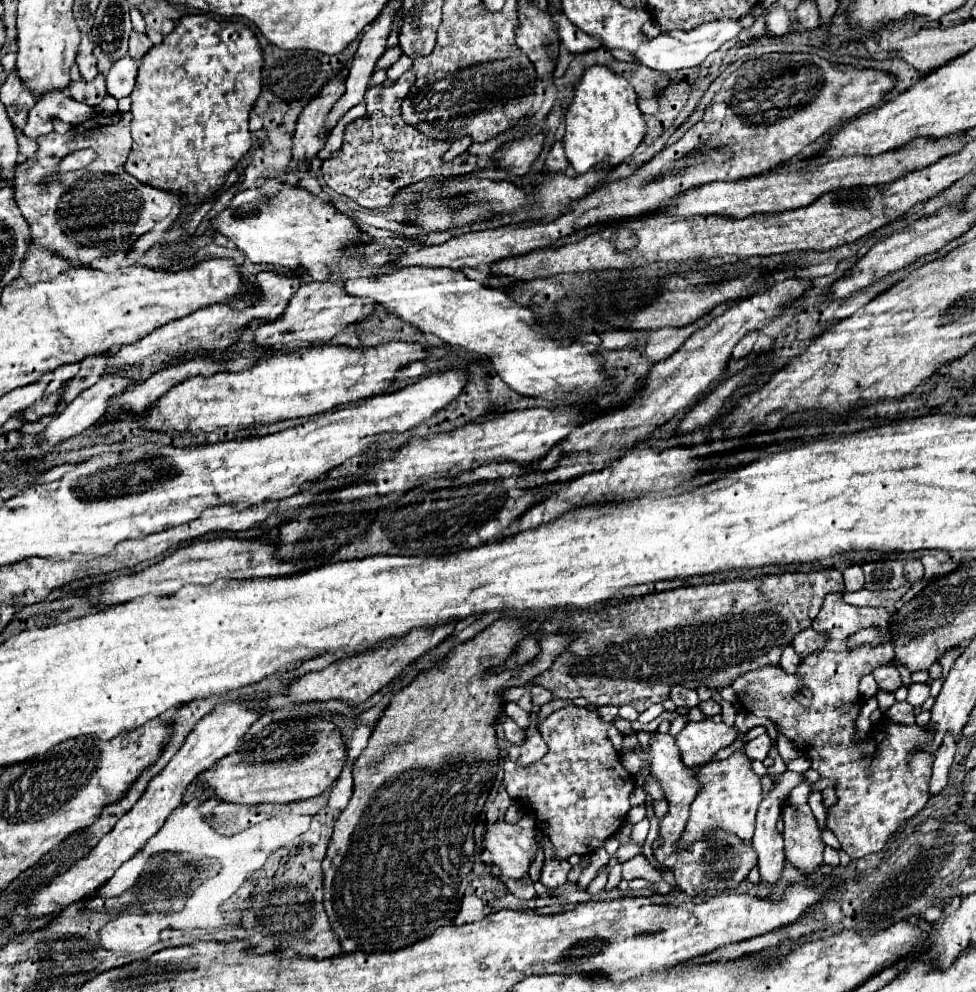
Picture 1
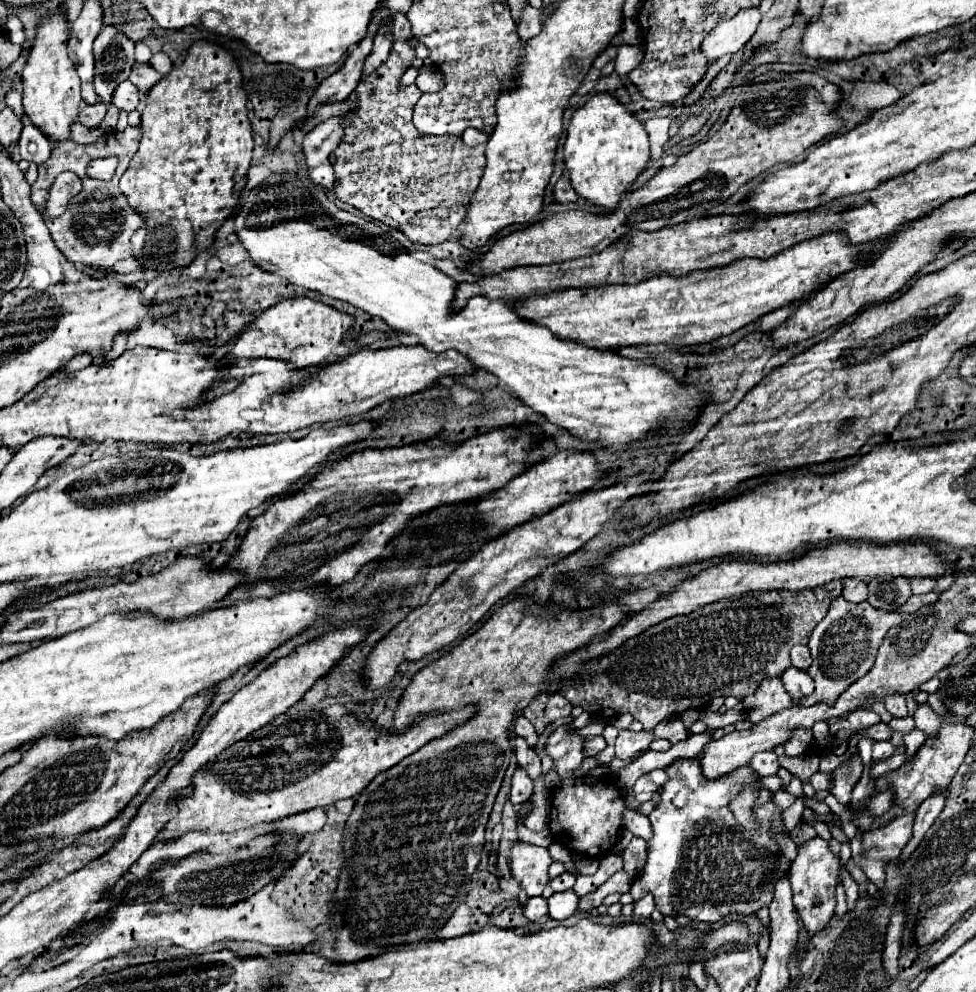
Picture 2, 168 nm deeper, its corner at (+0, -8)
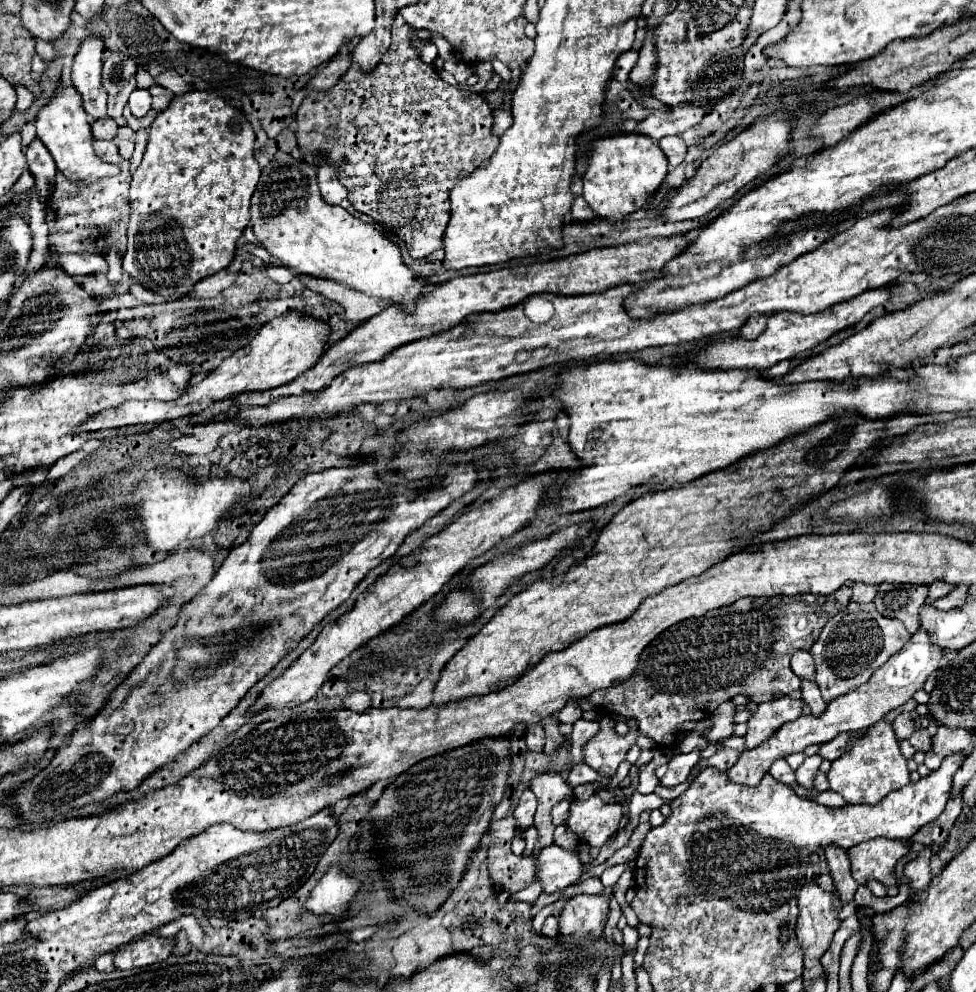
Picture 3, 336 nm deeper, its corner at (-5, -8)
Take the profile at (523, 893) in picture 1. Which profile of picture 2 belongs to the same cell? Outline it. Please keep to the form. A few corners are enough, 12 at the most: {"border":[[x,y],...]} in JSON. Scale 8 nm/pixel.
{"border":[[529,897],[523,915],[529,921],[539,921],[547,915],[543,897]]}

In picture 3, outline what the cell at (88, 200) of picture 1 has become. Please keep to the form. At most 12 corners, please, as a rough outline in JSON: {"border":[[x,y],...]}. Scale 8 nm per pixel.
{"border":[[94,139],[120,175],[74,185],[56,175],[52,197],[78,197],[78,215],[48,219],[56,253],[126,249],[128,161]]}

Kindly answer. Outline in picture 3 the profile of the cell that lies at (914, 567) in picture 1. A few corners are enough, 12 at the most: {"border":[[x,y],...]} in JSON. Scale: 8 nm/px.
{"border":[[942,581],[932,583],[928,601],[946,597],[954,587]]}

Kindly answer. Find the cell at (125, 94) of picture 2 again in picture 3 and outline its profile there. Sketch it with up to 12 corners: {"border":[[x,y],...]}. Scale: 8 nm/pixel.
{"border":[[136,89],[128,99],[134,117],[150,111],[150,93]]}

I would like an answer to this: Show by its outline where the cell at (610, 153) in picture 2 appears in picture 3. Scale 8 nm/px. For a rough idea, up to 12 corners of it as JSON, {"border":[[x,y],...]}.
{"border":[[650,137],[592,143],[582,195],[624,221],[668,175]]}

